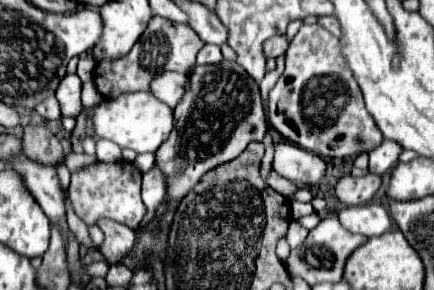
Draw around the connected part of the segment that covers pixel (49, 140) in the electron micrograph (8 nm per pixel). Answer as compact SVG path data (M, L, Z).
M24 126L22 142L24 152L28 152L42 164L56 166L60 160L65 160L60 142L46 126Z

